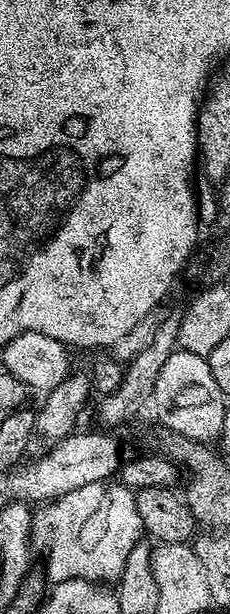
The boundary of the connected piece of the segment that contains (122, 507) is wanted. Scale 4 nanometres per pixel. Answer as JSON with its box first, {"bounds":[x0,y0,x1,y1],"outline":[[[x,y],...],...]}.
{"bounds":[31,480,142,583],"outline":[[[111,480],[90,483],[86,487],[78,487],[78,491],[55,498],[43,506],[44,513],[35,514],[31,540],[48,552],[46,577],[49,582],[82,579],[116,583],[120,579],[130,551],[142,541],[136,493],[131,488],[124,493],[127,487]]]}

